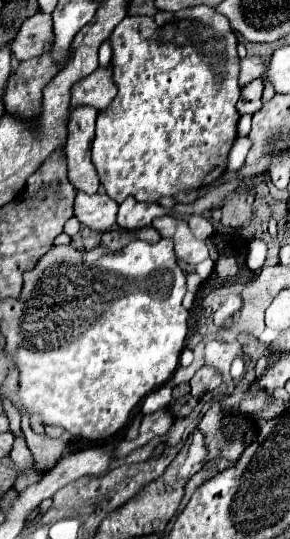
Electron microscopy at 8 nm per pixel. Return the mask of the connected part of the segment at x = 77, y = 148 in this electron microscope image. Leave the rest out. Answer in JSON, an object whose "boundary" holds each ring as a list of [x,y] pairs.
{"boundary":[[[82,106],[72,110],[68,122],[66,158],[68,158],[68,178],[76,190],[86,194],[96,194],[100,190],[98,174],[90,160],[90,146],[95,136],[98,110],[92,106]]]}

